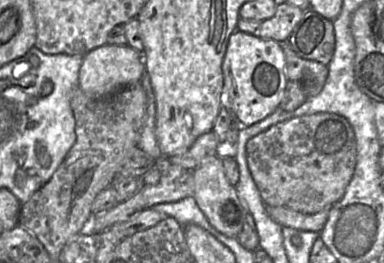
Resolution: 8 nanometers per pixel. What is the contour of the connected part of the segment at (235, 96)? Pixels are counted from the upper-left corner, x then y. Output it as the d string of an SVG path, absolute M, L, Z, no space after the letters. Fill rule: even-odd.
M236 30L230 37L222 63L224 107L231 112L241 127L251 126L278 109L287 84L283 45L271 40Z

